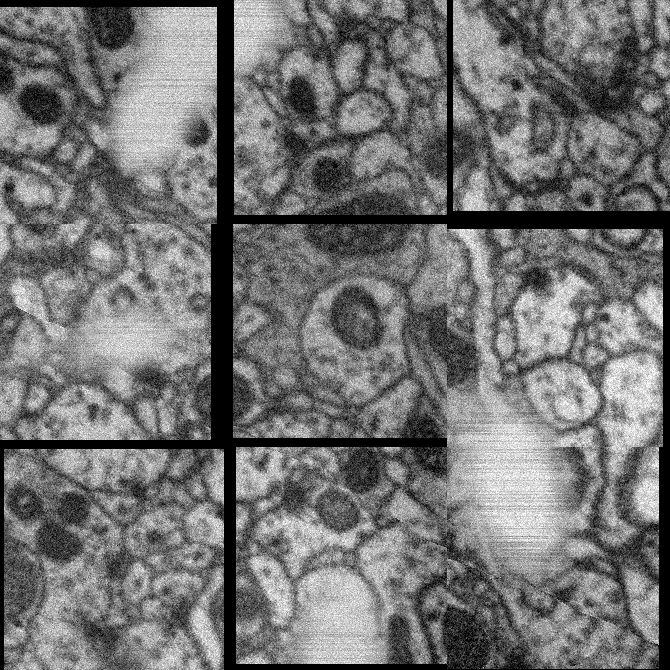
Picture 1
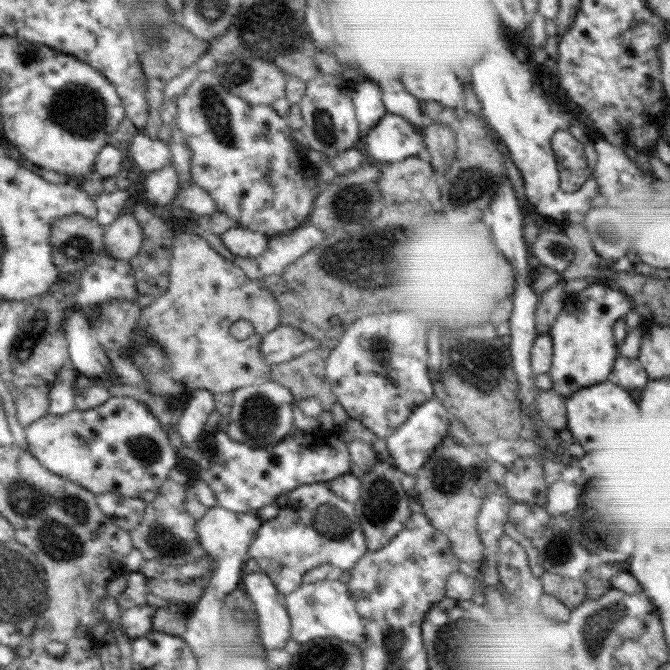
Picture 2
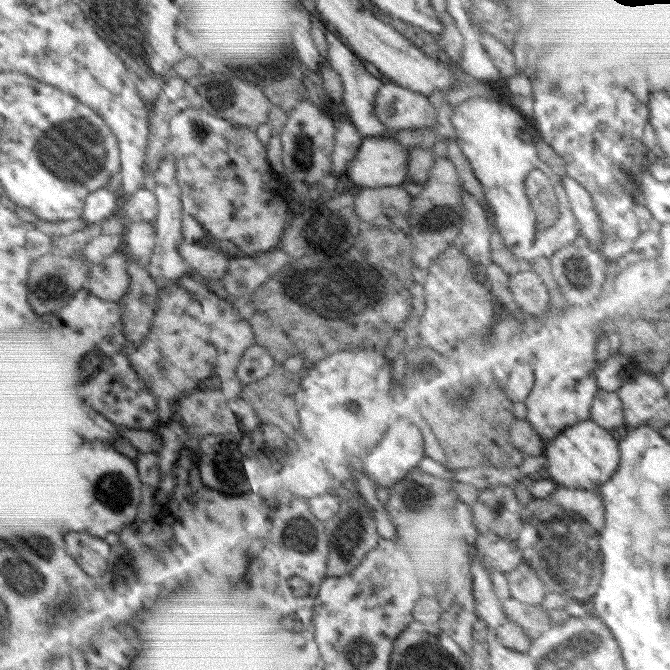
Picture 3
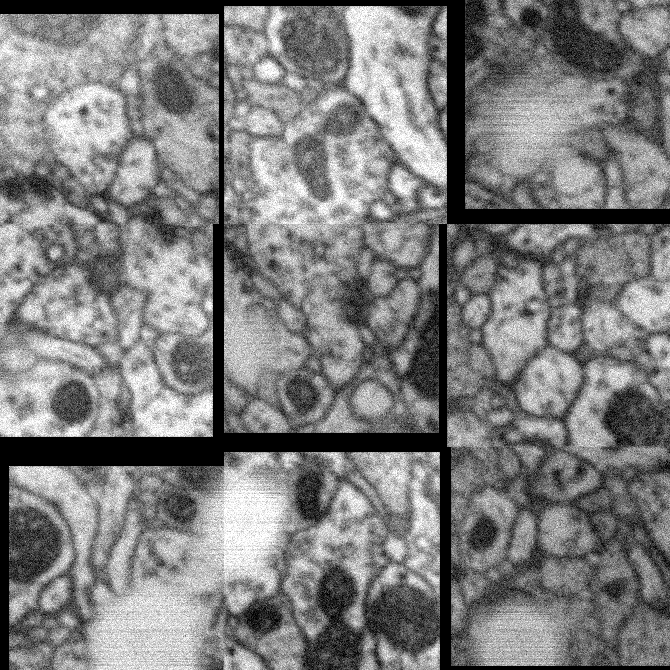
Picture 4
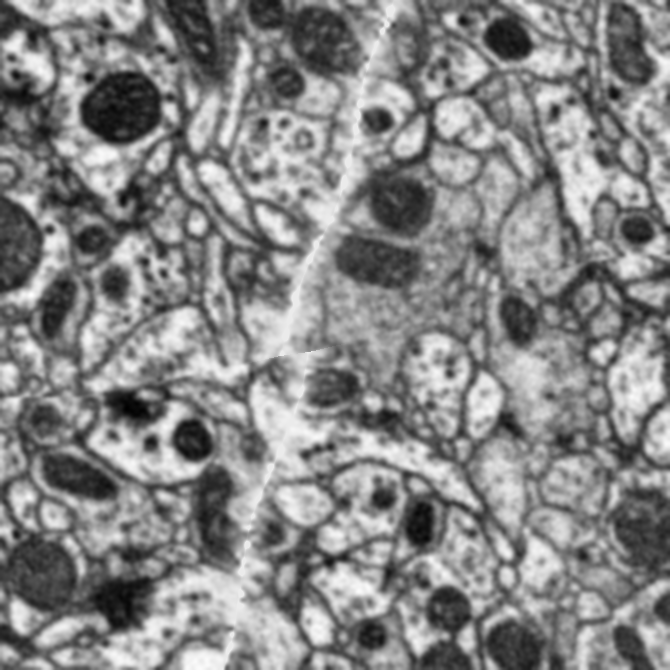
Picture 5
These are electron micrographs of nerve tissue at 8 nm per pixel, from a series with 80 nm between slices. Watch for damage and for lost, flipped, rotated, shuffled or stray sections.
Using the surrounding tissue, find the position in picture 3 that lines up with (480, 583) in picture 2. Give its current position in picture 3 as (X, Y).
(445, 608)

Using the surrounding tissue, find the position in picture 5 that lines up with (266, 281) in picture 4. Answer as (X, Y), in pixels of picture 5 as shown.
(613, 118)

